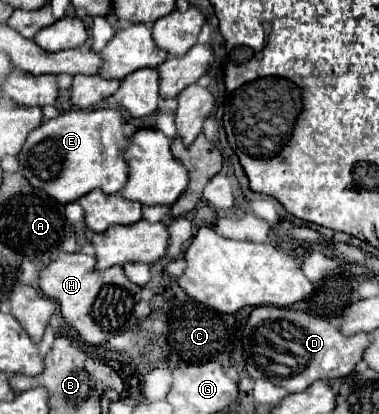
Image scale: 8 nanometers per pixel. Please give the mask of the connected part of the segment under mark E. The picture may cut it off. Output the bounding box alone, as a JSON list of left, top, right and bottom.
[18,110,128,204]

